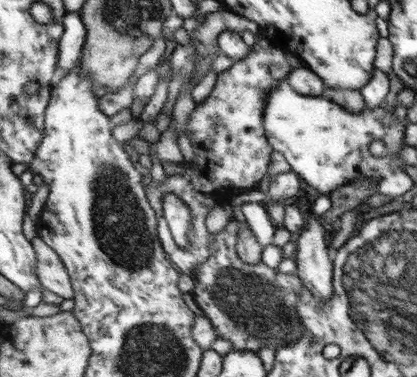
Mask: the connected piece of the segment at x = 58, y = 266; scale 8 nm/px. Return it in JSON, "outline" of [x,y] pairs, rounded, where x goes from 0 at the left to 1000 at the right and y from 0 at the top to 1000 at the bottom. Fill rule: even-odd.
{"outline":[[[96,626],[86,629],[79,645],[91,663],[91,679],[98,682],[98,695],[91,698],[91,732],[98,735],[101,753],[153,793],[180,793],[175,743],[144,671]]]}

